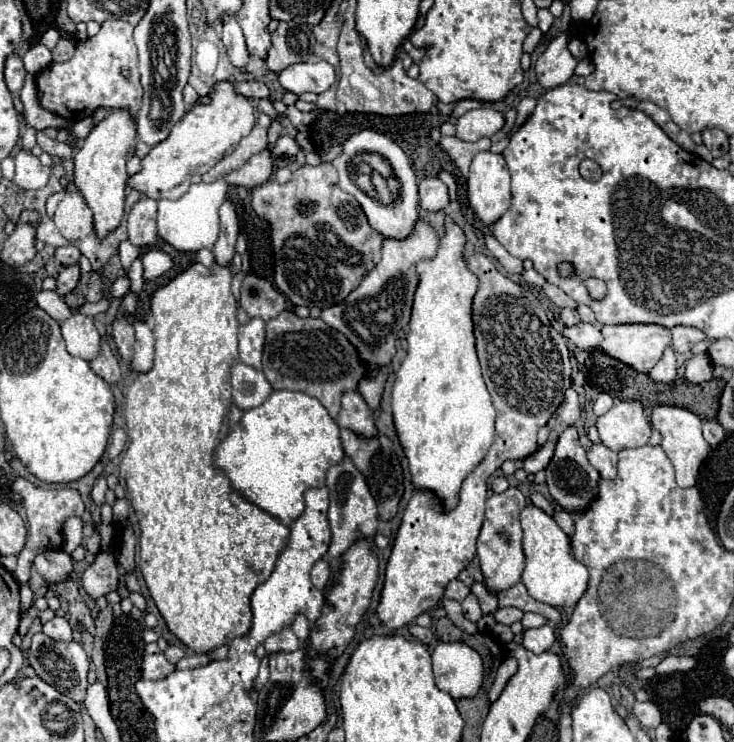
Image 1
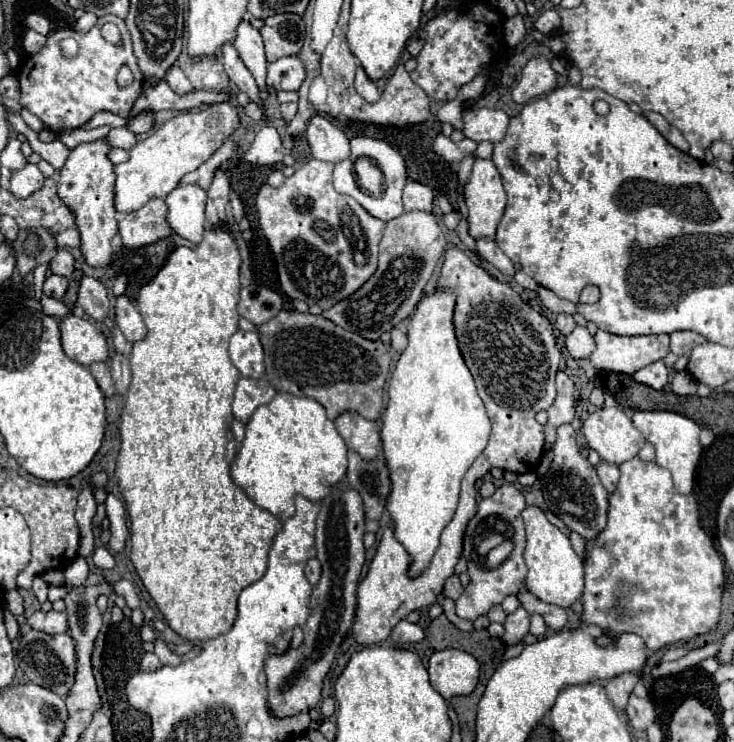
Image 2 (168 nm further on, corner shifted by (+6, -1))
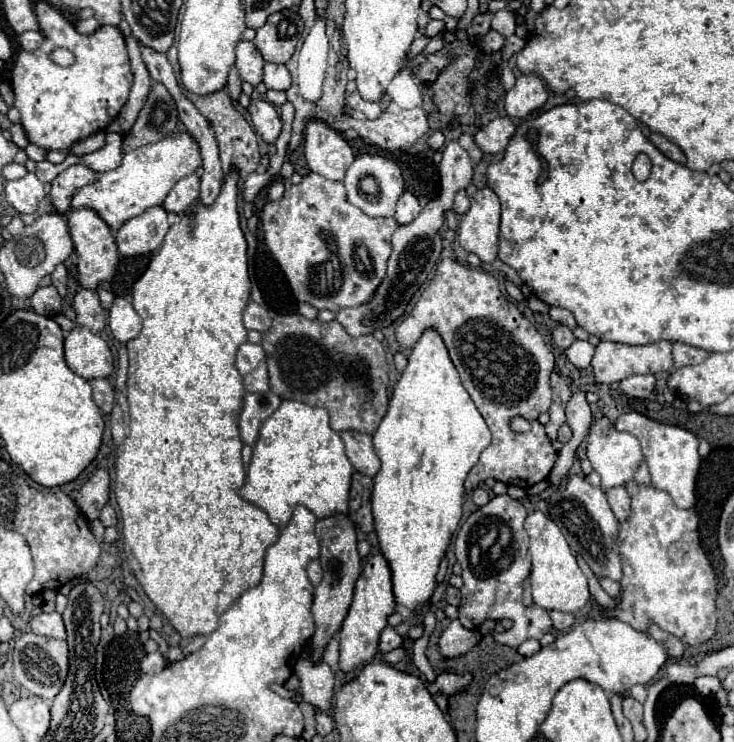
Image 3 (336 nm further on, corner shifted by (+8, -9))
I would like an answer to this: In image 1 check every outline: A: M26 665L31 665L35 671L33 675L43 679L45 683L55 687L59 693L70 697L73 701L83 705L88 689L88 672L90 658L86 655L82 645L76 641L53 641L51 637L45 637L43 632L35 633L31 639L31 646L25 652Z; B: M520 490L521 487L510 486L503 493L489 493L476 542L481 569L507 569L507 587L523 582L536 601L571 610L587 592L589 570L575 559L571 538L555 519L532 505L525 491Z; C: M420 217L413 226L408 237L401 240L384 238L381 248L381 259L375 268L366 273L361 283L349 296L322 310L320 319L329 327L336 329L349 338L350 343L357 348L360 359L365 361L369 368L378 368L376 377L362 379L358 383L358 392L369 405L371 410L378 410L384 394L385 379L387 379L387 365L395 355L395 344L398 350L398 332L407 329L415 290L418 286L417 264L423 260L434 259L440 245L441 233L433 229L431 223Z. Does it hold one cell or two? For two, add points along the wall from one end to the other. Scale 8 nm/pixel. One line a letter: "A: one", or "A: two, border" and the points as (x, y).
A: one
B: two, border (528, 501), (519, 514), (523, 534), (521, 545), (525, 557), (522, 581)
C: one

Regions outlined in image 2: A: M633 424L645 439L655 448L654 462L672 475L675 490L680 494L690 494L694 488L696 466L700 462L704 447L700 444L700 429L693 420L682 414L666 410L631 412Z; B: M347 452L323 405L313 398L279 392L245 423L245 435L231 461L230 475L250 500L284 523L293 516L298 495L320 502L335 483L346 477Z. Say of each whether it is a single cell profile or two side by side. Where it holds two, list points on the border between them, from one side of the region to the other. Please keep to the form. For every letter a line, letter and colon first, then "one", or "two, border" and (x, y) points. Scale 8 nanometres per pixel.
A: one
B: one

